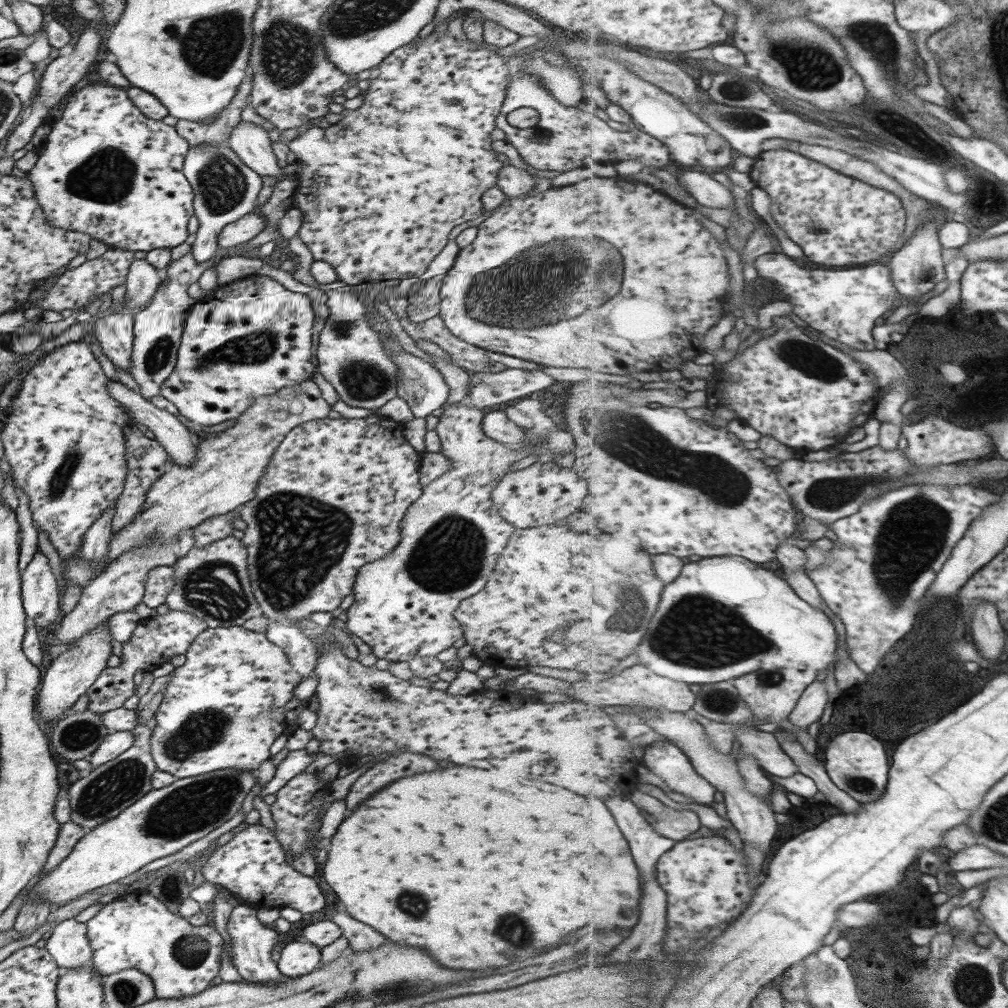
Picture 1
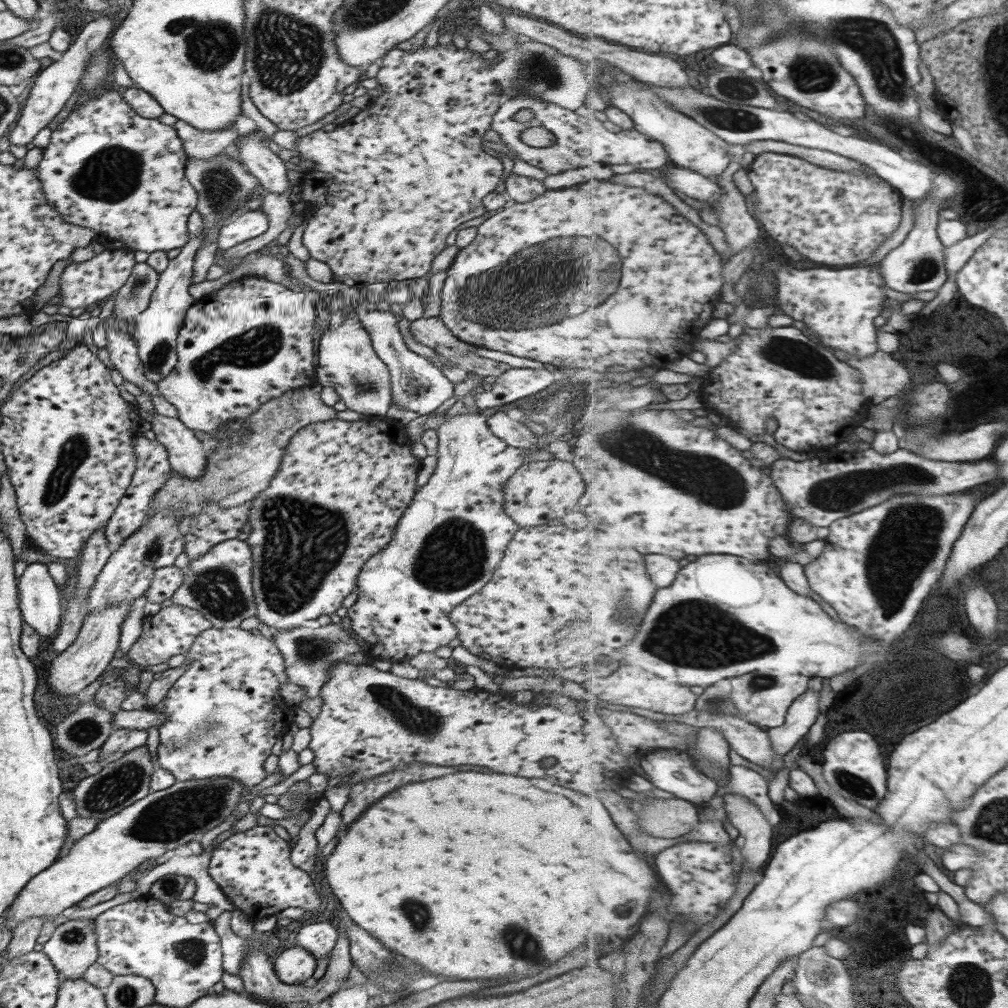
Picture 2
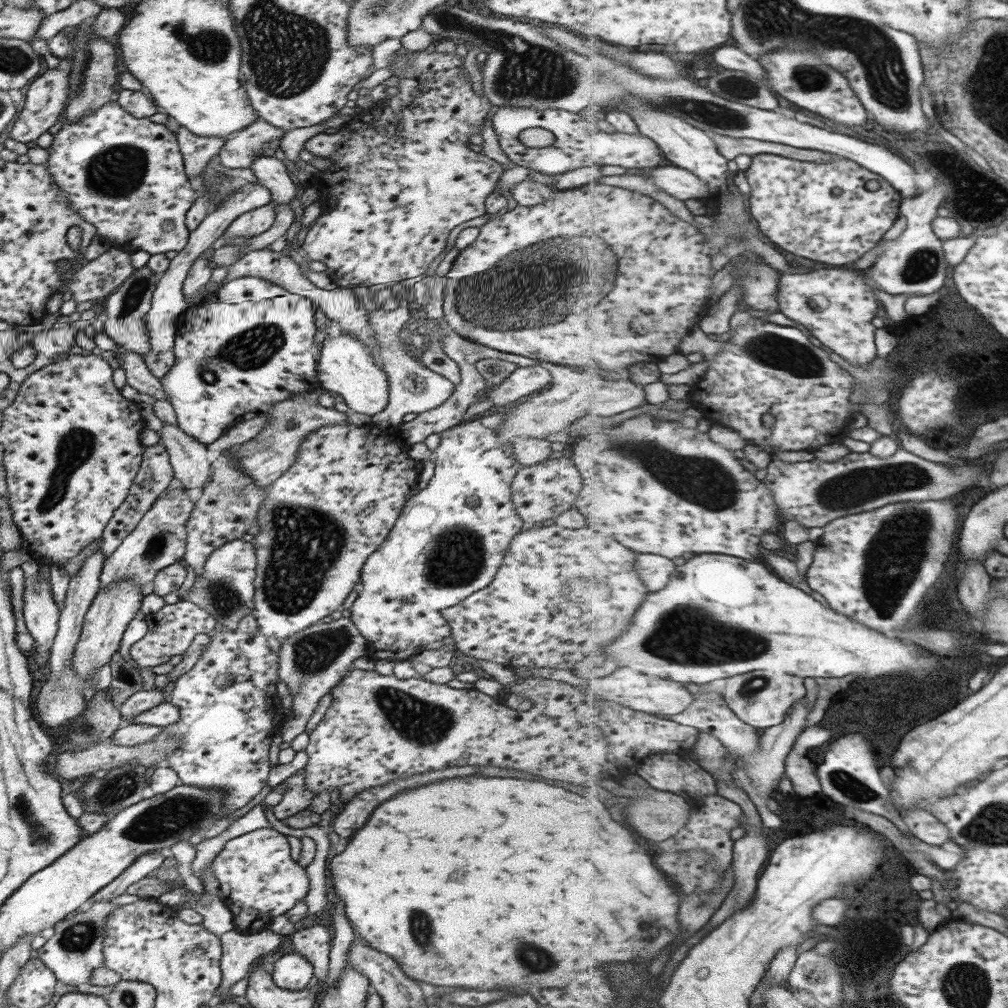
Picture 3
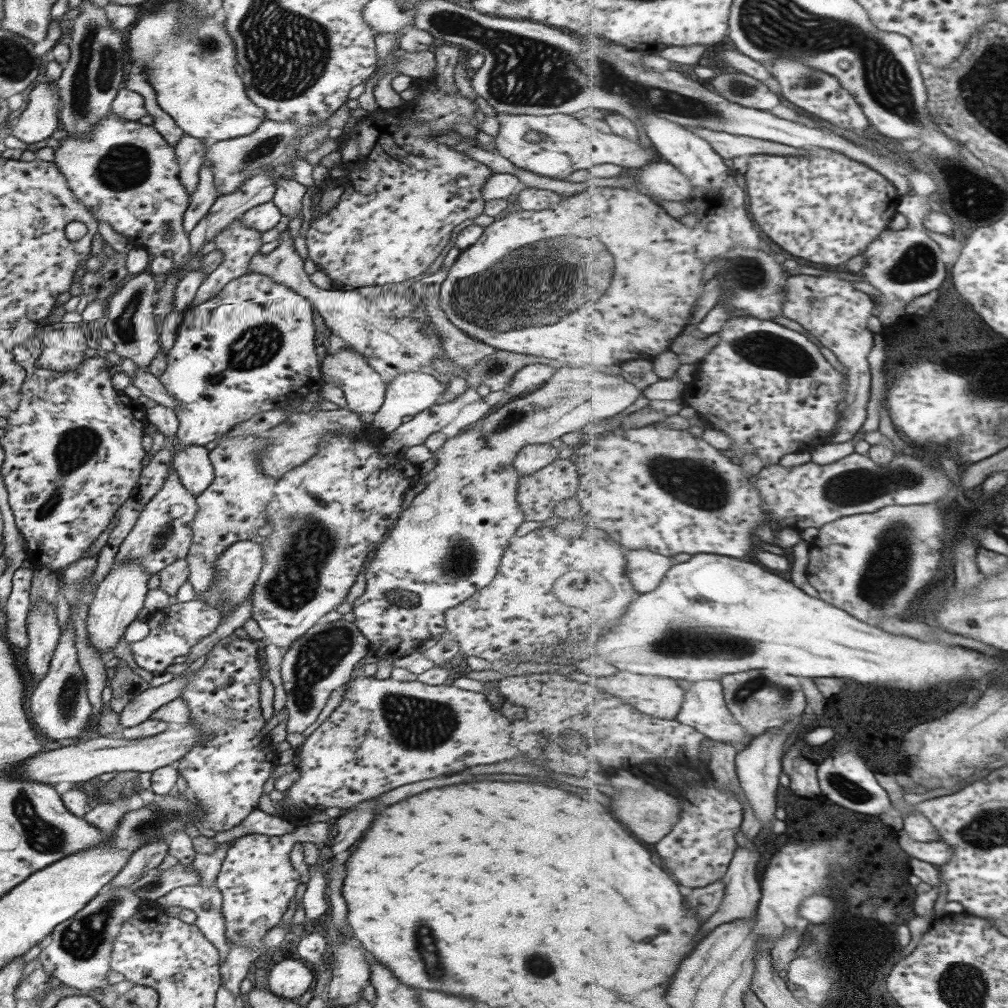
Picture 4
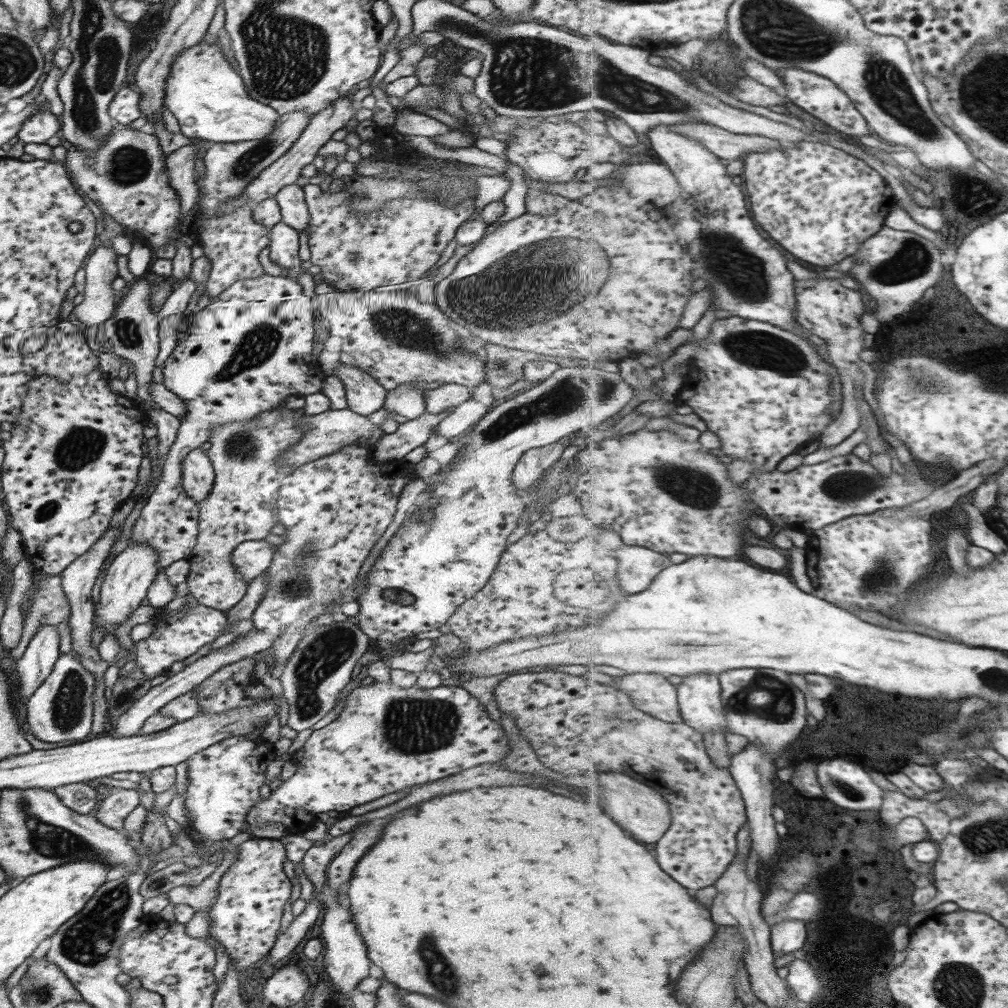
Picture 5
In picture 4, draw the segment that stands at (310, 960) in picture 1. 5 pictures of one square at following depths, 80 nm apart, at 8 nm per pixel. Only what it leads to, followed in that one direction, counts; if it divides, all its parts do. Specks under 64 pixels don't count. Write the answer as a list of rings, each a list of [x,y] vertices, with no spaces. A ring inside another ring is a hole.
[[[289,957],[278,961],[269,972],[263,972],[263,983],[267,990],[283,1000],[297,1000],[313,986],[312,972],[302,960]]]

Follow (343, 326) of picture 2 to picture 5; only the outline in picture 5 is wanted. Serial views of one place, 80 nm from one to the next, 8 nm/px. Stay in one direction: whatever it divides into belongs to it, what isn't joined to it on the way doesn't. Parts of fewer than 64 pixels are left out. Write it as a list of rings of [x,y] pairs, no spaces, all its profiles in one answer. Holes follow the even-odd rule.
[[[344,359],[338,364],[338,367],[332,372],[332,378],[340,380],[344,386],[344,398],[346,407],[355,414],[367,417],[371,412],[379,410],[384,403],[386,390],[364,370],[353,366],[349,360]]]

